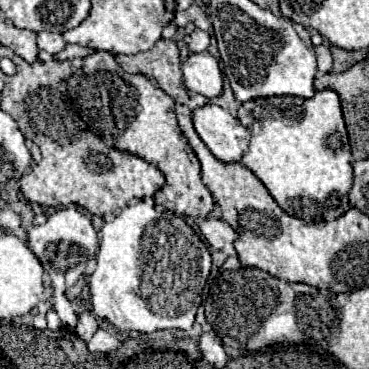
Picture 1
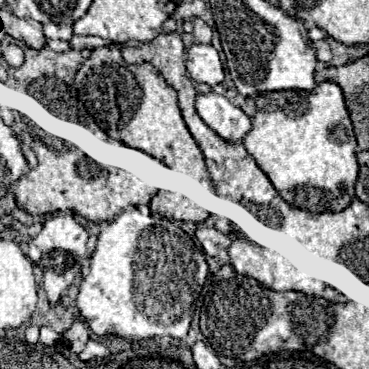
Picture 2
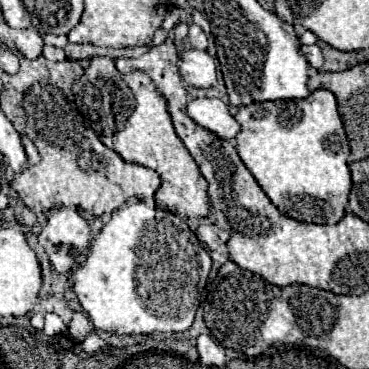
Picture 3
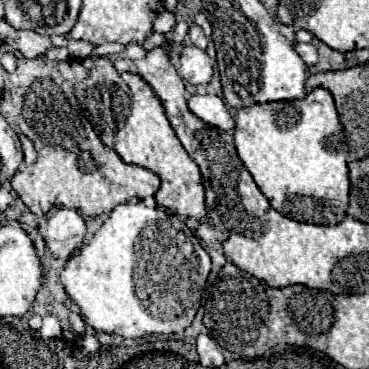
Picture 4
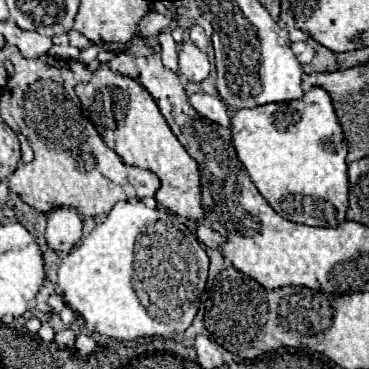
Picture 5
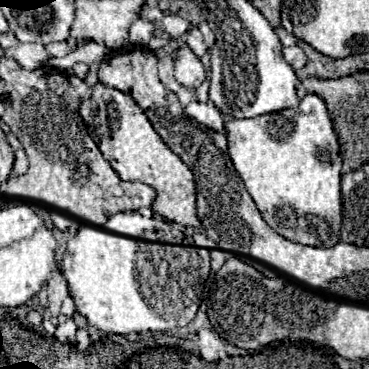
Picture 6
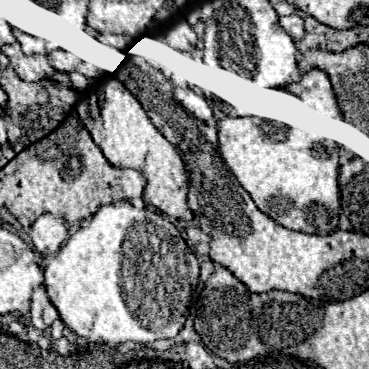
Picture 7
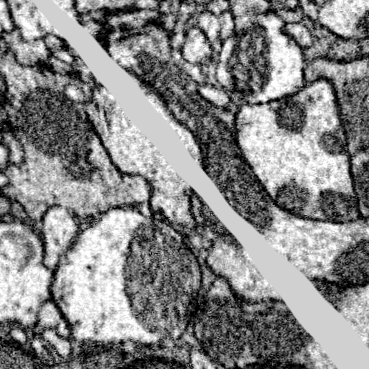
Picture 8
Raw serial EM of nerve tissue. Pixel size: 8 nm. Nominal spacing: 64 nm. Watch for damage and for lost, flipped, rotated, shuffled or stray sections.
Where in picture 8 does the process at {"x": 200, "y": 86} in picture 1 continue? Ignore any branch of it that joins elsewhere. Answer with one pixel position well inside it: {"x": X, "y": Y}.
{"x": 197, "y": 50}

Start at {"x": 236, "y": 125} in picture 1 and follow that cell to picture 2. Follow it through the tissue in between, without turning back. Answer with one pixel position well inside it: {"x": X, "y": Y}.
{"x": 216, "y": 111}

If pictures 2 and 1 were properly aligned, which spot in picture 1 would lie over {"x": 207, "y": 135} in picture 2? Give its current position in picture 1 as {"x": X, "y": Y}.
{"x": 202, "y": 144}

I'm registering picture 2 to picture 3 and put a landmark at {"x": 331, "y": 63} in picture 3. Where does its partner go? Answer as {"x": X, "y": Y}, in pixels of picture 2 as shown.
{"x": 335, "y": 57}

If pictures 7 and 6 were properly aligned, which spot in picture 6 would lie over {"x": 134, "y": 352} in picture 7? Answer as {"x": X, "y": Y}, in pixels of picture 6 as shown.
{"x": 145, "y": 342}

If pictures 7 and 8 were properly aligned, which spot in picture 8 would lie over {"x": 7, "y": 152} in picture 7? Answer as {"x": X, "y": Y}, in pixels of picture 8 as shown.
{"x": 9, "y": 135}

